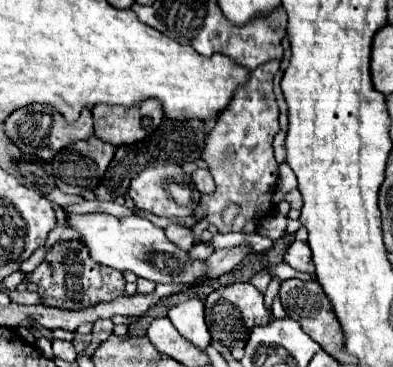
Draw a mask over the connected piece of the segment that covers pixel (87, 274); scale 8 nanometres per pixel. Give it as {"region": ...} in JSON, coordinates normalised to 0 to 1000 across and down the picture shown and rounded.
{"region":[[[198,654],[137,665],[132,681],[117,692],[112,714],[87,741],[76,741],[66,752],[66,763],[87,768],[97,779],[107,828],[153,834],[153,839],[173,839],[173,845],[209,845],[209,839],[239,834],[249,823],[265,823],[265,817],[290,817],[305,801],[316,801],[316,774],[321,774],[310,741],[244,719],[224,698],[224,676]]]}

